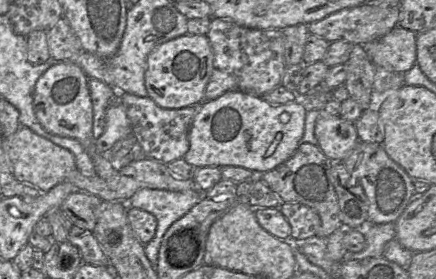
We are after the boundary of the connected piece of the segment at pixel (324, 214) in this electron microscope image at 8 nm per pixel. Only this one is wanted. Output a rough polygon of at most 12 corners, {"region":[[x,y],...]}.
{"region":[[318,145],[259,175],[284,202],[321,219],[317,238],[341,228],[331,161]]}

